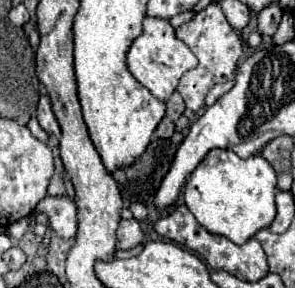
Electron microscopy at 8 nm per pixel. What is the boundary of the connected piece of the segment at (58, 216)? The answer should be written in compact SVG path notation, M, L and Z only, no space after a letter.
M47 195L35 207L35 213L43 213L49 227L63 239L71 239L77 233L77 209L69 197Z

